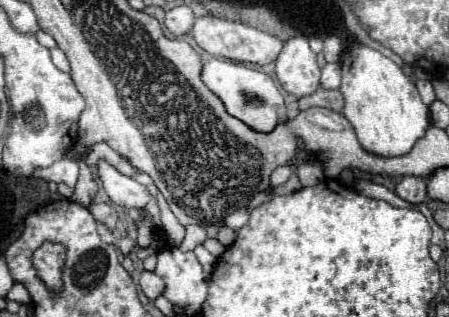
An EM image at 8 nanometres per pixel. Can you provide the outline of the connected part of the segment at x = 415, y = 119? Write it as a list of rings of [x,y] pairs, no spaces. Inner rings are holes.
[[[352,42],[342,52],[342,86],[344,116],[350,120],[364,150],[378,156],[408,154],[418,138],[428,130],[430,108],[420,100],[416,82],[408,78],[402,68],[360,42]]]

